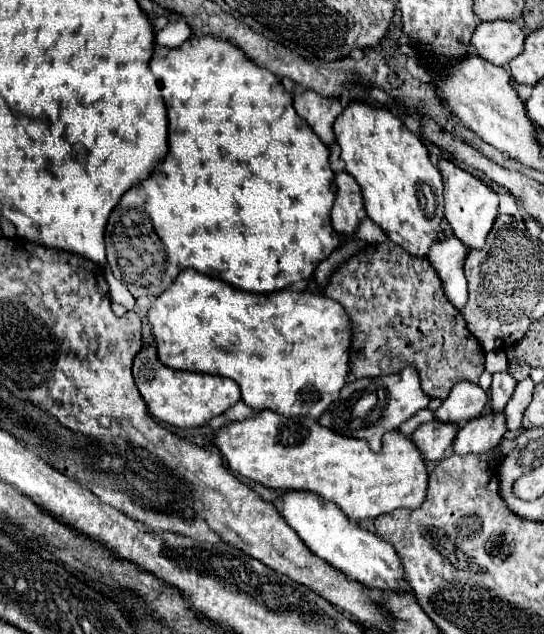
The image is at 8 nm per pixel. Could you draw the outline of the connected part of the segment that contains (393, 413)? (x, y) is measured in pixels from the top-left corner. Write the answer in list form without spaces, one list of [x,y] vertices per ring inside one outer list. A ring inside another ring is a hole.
[[[404,367],[396,375],[386,375],[386,377],[378,377],[378,379],[356,379],[356,381],[348,383],[342,389],[340,399],[334,401],[322,413],[320,423],[342,433],[342,435],[350,435],[350,437],[358,437],[358,439],[366,437],[366,441],[370,443],[370,449],[380,451],[382,449],[382,435],[398,429],[400,423],[404,423],[416,411],[426,409],[428,403],[430,403],[430,397],[420,387],[418,371],[414,371],[414,367]],[[362,401],[370,403],[372,409],[364,411]]]

